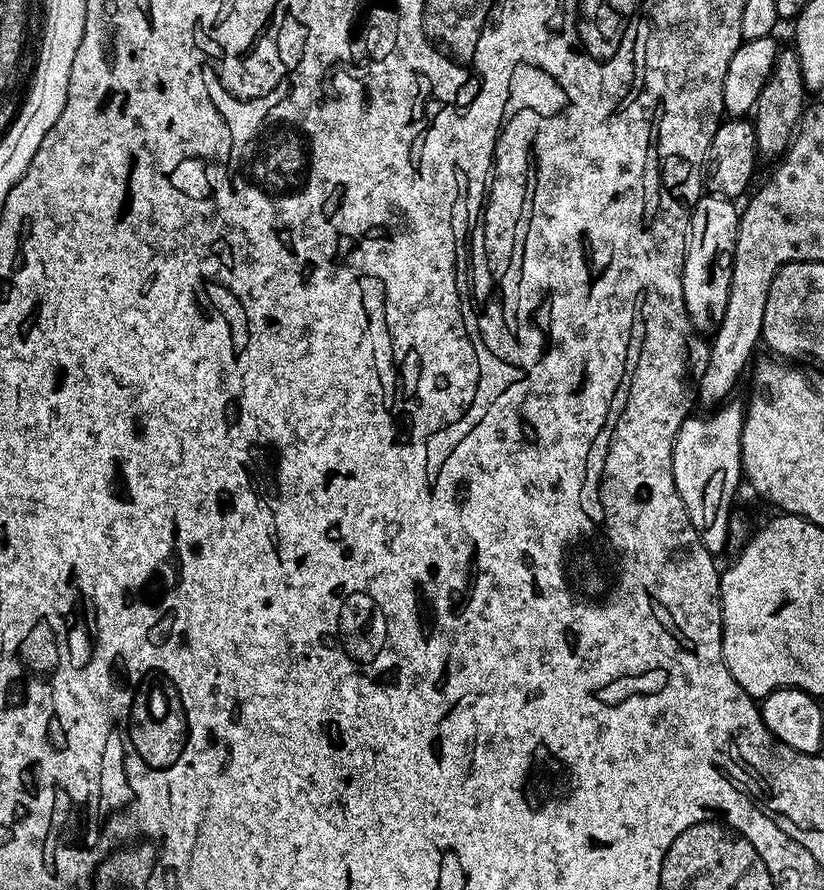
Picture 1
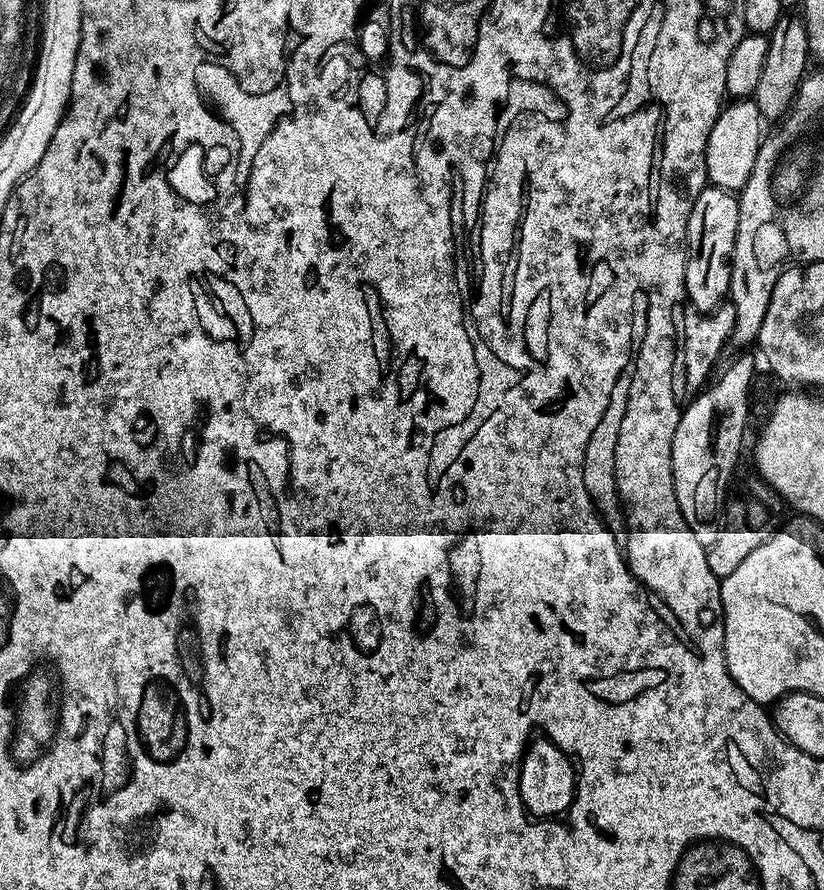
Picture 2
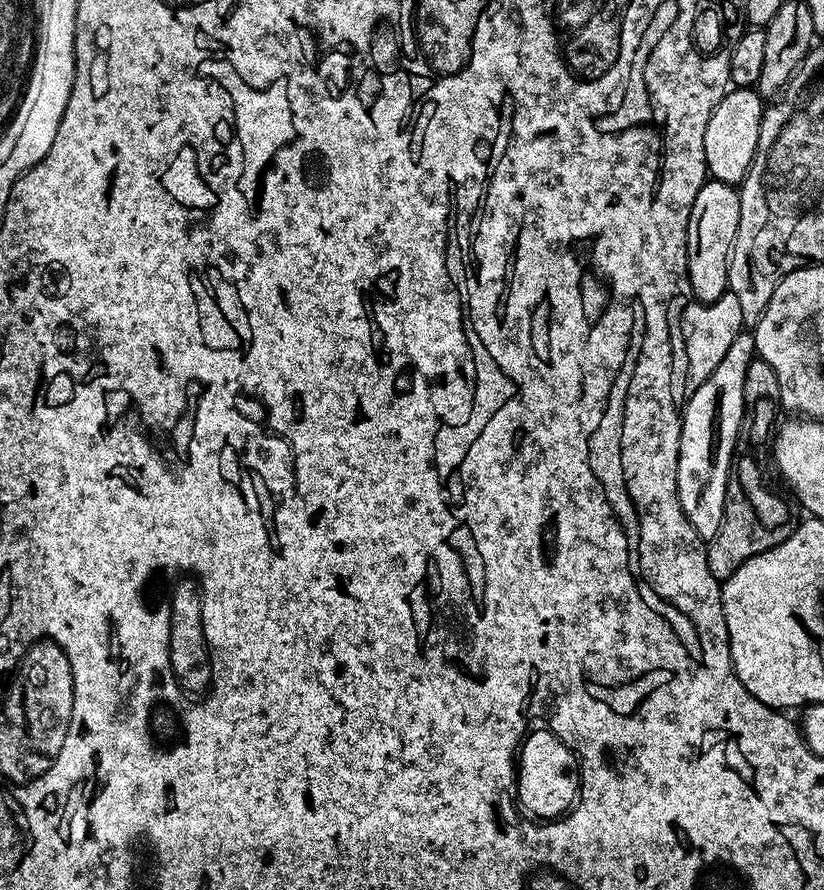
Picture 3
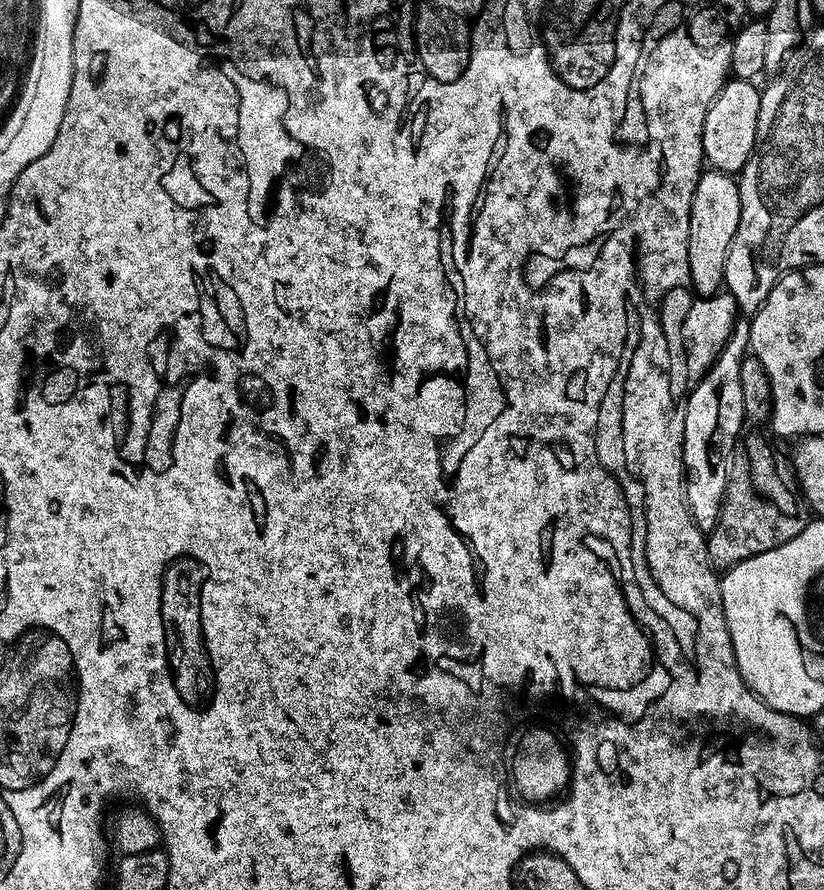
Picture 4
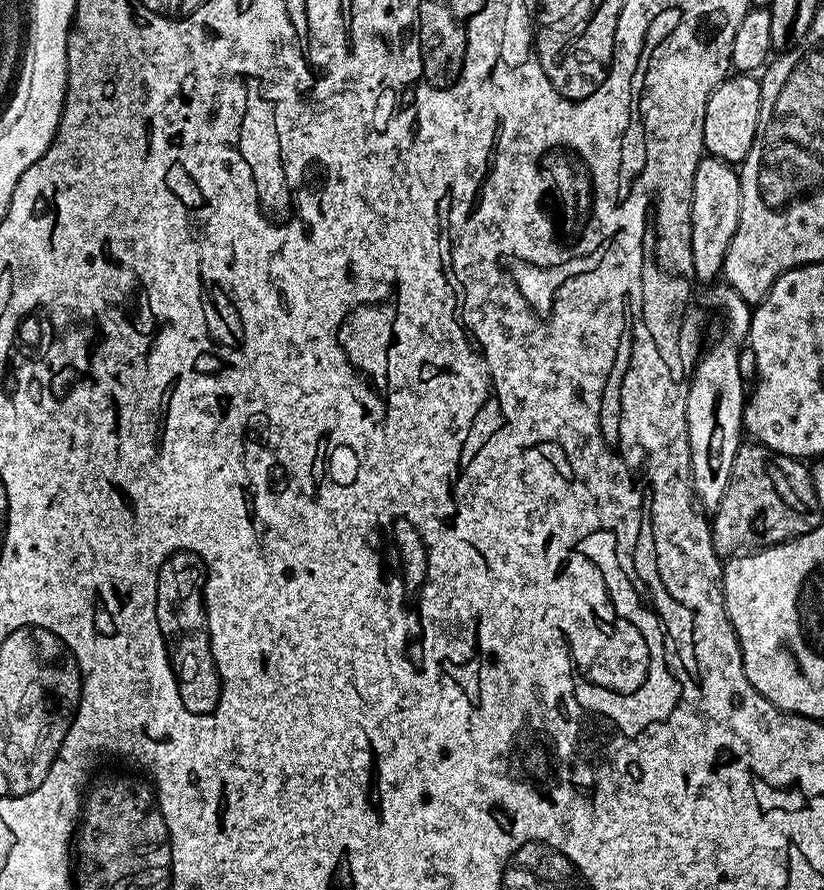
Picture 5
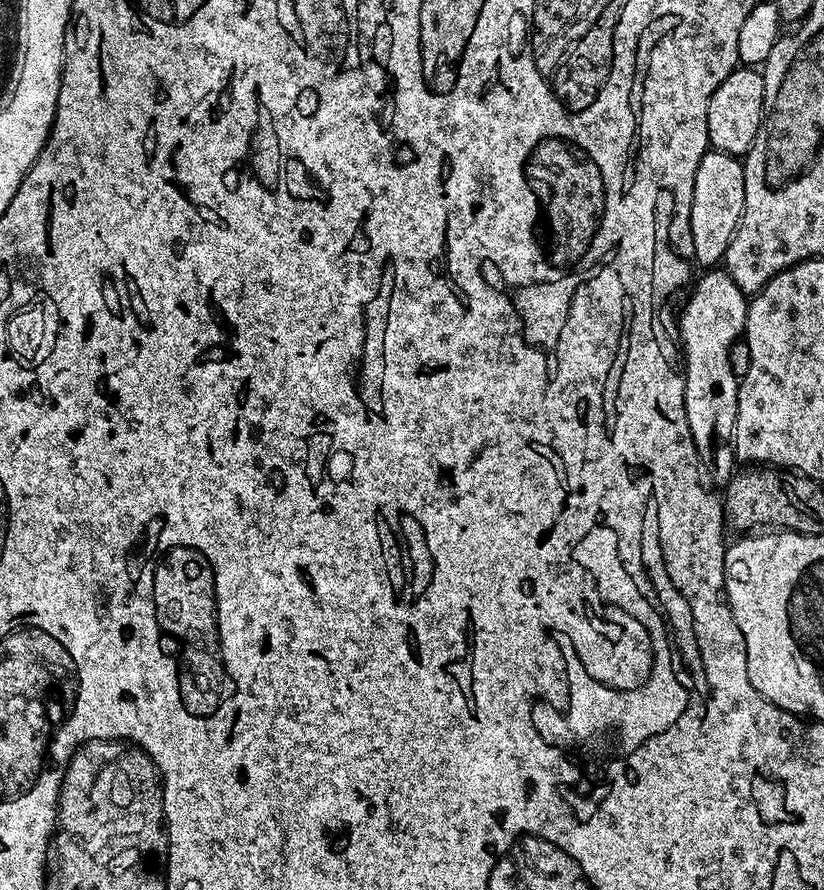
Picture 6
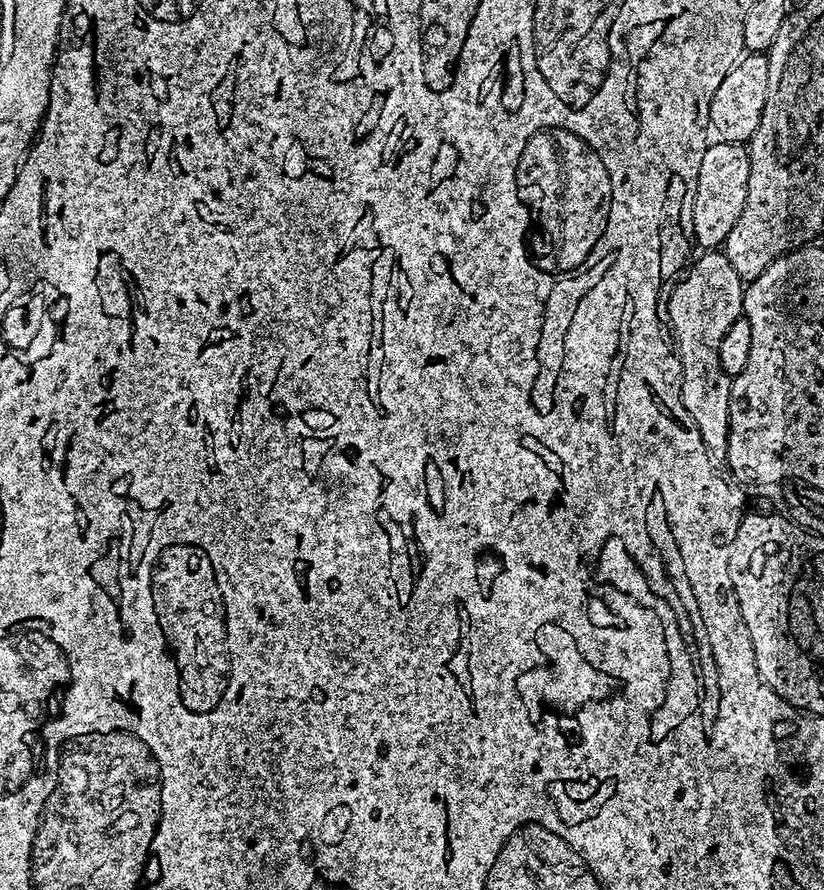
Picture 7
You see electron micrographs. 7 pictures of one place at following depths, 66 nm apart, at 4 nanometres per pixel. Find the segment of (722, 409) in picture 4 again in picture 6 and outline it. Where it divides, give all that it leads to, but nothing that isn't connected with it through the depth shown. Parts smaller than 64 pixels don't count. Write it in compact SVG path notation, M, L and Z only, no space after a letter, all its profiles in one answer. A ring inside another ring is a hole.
M708 270L692 288L684 309L680 312L680 336L682 345L682 371L684 373L684 407L686 418L694 438L694 446L700 455L700 463L707 479L713 485L727 485L734 475L734 433L736 431L736 399L738 398L738 372L732 369L732 347L736 339L745 335L748 327L749 297L735 285L725 270Z

